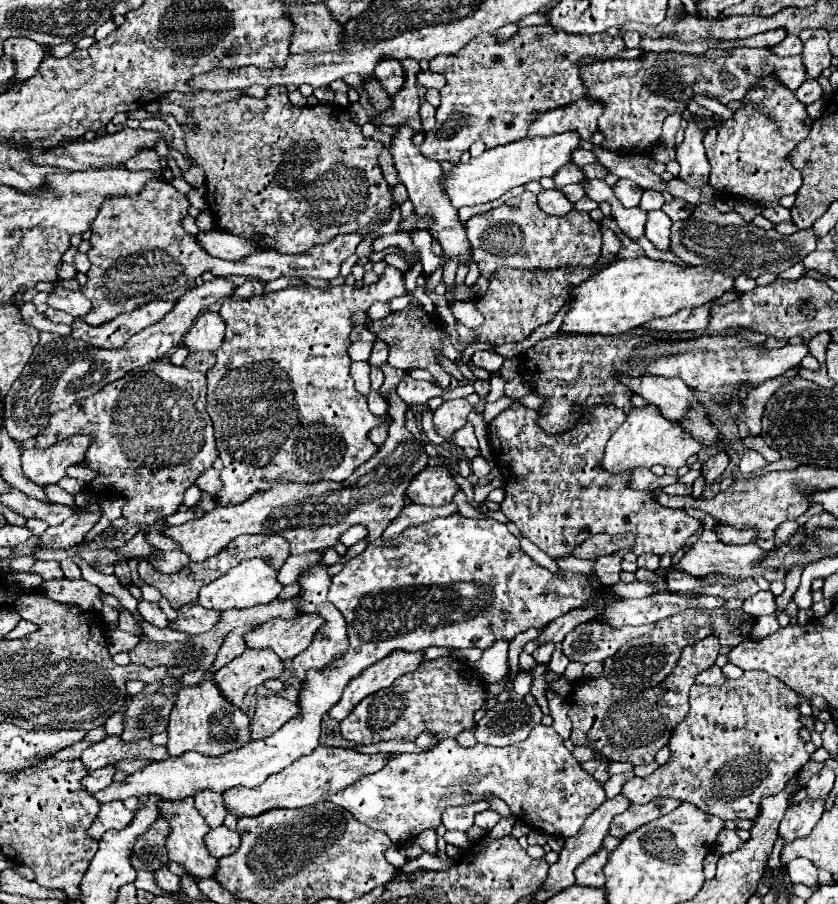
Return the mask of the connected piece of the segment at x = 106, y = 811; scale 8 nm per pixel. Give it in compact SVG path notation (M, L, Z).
M110 801L108 805L100 805L100 813L94 819L92 827L88 829L88 835L96 841L102 839L102 835L110 829L124 829L134 819L134 811L128 811L122 801Z

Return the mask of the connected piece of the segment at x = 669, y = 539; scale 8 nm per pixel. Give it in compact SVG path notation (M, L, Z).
M512 403L492 421L490 441L500 441L502 447L496 465L504 475L506 491L500 511L552 559L570 555L576 545L596 533L632 533L640 539L640 543L632 545L636 555L664 555L676 553L700 531L700 521L688 517L682 509L662 507L650 491L630 489L626 485L630 473L616 477L600 469L604 445L624 423L624 417L626 413L620 413L620 409L596 409L592 421L580 421L576 429L556 437L548 437L536 427L536 411L520 403Z

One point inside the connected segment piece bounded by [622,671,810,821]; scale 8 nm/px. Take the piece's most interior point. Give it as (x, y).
(741, 741)

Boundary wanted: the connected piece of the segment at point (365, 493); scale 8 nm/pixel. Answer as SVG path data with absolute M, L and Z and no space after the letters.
M384 365L384 385L380 395L388 401L388 414L392 425L388 431L388 439L378 447L374 457L364 463L348 481L320 481L316 485L296 485L296 483L280 483L268 489L268 493L256 493L256 497L228 507L216 507L202 517L202 521L188 521L184 525L166 527L162 535L174 539L180 545L180 551L188 555L190 561L206 561L216 555L228 541L252 533L252 535L272 535L280 533L290 543L290 553L300 555L306 551L328 549L338 543L338 537L352 525L360 523L368 529L368 539L376 541L382 537L384 529L396 519L400 509L404 507L404 491L412 477L420 473L428 465L428 455L424 445L412 441L412 433L404 427L404 415L407 405L396 397L396 381L404 375L404 371L392 369Z

